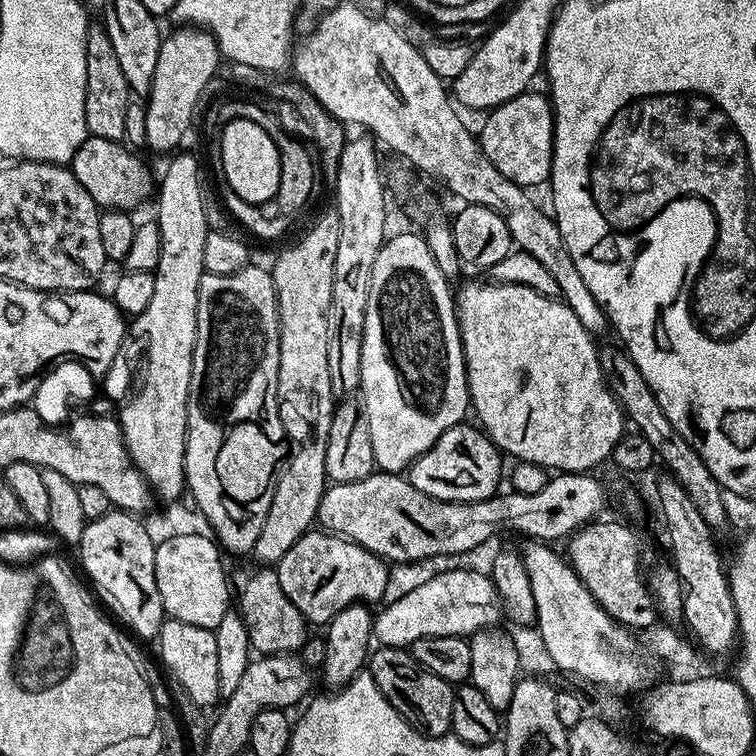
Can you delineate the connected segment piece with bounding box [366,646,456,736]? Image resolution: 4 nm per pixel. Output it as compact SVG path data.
M377 647L369 655L366 670L378 682L378 690L406 718L413 728L426 736L447 736L452 730L452 715L454 714L454 698L456 693L453 685L447 684L438 674L426 670L412 657L411 651L403 648Z

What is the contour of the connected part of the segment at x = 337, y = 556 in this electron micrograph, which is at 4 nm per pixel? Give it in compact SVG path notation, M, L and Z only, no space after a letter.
M309 530L294 542L289 552L275 565L282 594L298 606L309 625L327 625L346 606L357 602L383 601L388 588L389 565L380 556L331 532Z

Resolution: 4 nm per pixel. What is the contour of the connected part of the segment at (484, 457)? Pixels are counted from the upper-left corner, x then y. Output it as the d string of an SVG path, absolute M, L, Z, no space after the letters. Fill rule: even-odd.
M461 422L450 426L407 469L406 478L422 494L439 500L480 501L497 495L500 487L500 459L502 453L496 443L475 423Z

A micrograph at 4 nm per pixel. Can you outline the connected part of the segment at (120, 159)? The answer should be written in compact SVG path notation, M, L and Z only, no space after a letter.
M89 134L82 146L78 146L78 154L74 154L70 167L78 182L86 186L86 194L90 194L101 209L133 210L154 192L154 176L152 180L147 166L135 155L139 156L123 143Z

